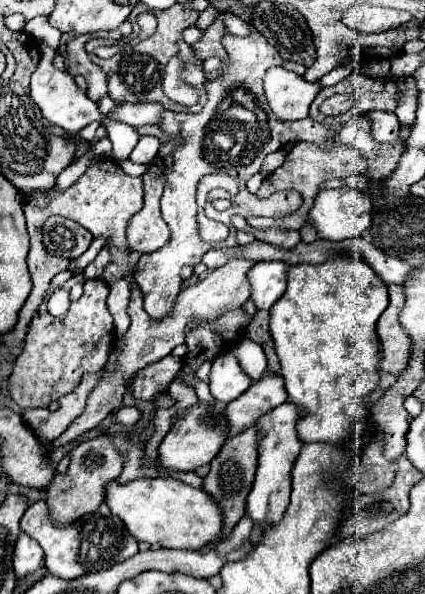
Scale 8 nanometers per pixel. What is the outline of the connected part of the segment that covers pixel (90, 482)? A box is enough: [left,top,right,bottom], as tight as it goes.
[46,434,122,526]

